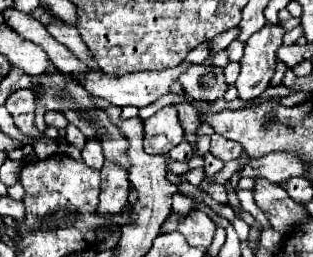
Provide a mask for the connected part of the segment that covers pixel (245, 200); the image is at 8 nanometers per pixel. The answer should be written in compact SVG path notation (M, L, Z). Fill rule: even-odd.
M234 173L234 177L230 179L232 181L232 187L234 187L234 191L236 191L236 195L238 195L238 201L240 201L240 205L242 205L242 209L244 211L248 211L260 225L262 225L262 229L270 229L272 225L270 225L270 221L266 219L266 215L256 207L256 203L254 203L254 197L252 197L252 191L240 191L238 187L236 187L236 183L238 183L238 173Z

